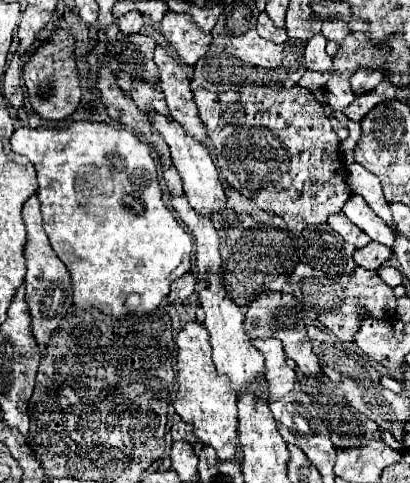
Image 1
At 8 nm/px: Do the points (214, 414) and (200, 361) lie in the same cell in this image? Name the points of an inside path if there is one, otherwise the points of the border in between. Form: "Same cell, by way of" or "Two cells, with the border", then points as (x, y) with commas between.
Same cell, by way of (212, 414)

